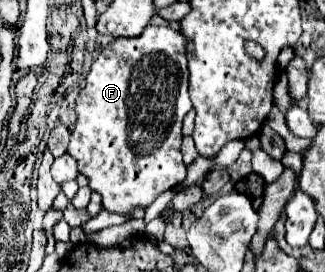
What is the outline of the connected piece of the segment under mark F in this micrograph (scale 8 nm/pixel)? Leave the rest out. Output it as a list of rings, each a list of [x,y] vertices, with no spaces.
[[[149,25],[149,29],[145,29],[145,33],[141,33],[141,37],[135,37],[135,39],[115,39],[113,43],[109,43],[101,55],[93,61],[91,65],[91,71],[85,79],[85,87],[81,89],[81,93],[77,95],[77,101],[75,101],[75,113],[77,113],[77,121],[75,121],[75,129],[71,131],[71,143],[69,143],[69,149],[67,153],[77,159],[77,165],[79,165],[79,173],[87,175],[89,179],[89,187],[91,191],[97,191],[101,197],[103,197],[103,207],[111,213],[119,213],[119,215],[125,215],[127,219],[133,219],[131,213],[141,207],[141,209],[147,209],[161,191],[181,183],[185,179],[185,161],[181,157],[181,139],[183,139],[183,133],[181,133],[181,123],[183,123],[183,117],[189,113],[191,109],[191,99],[189,99],[189,93],[187,93],[187,87],[189,87],[189,69],[187,69],[187,39],[183,37],[183,33],[171,29],[171,27],[155,27],[155,25]]]

